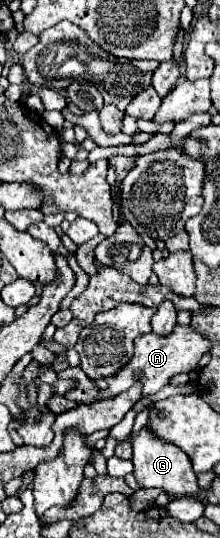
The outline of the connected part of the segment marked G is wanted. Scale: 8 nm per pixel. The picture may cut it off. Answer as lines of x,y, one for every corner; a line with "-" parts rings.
147,425
141,431
131,433
131,447
133,447
131,461
135,465
133,475
137,477
141,487
161,487
171,497
199,495
197,477
195,477
195,471
191,467
191,461
187,459
187,455
183,455
183,451
179,451
175,445
155,439
155,435
151,435
151,429

